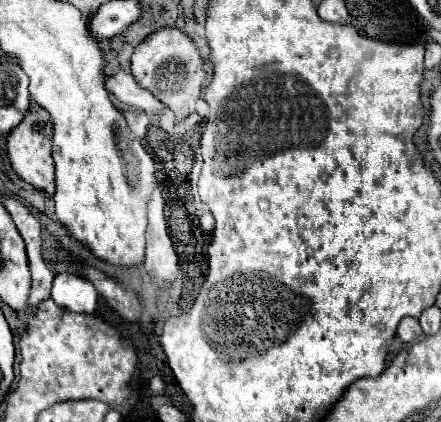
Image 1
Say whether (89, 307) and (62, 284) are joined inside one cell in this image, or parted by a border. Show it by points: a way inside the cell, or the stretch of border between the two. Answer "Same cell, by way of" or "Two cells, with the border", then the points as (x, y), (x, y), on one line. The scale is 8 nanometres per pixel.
Same cell, by way of (78, 298)

